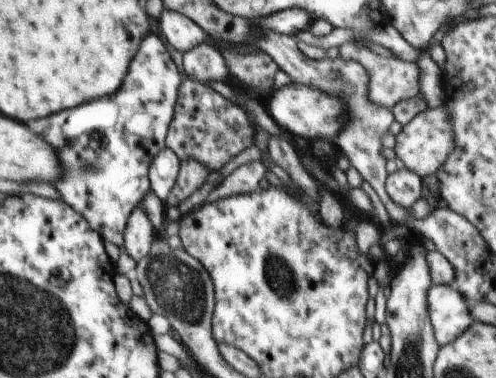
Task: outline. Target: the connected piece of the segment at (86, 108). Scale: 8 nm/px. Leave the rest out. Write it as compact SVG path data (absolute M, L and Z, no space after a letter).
M152 34L146 37L142 43L142 51L134 59L133 68L122 89L114 93L114 97L102 97L98 101L86 103L78 109L68 109L66 113L58 113L54 117L30 121L32 129L46 138L58 149L62 163L64 163L64 177L56 181L62 199L69 202L90 221L94 229L102 234L107 241L117 243L122 247L122 255L118 262L117 271L130 279L139 277L137 269L140 263L130 255L126 249L126 230L129 221L138 205L141 205L145 197L153 191L153 181L150 177L150 169L154 161L168 149L168 136L174 118L177 116L179 103L181 101L183 80L180 69L170 55L166 43L160 39L160 35Z

